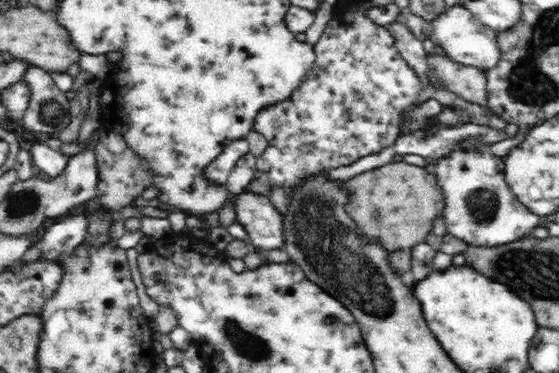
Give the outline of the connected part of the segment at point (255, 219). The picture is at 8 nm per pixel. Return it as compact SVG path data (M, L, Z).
M242 192L234 196L232 204L236 212L236 221L244 226L247 232L247 241L255 249L262 252L266 250L283 250L286 246L284 238L284 223L282 222L283 214L272 205L268 196L256 196Z

